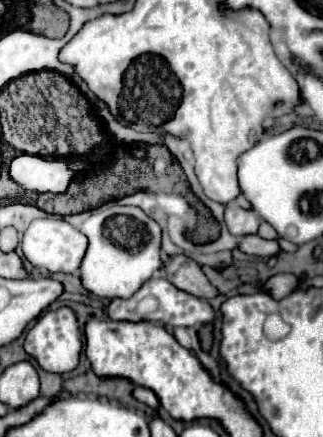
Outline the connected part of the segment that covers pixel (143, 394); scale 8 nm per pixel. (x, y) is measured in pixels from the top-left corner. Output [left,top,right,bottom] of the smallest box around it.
[133,386,159,408]

